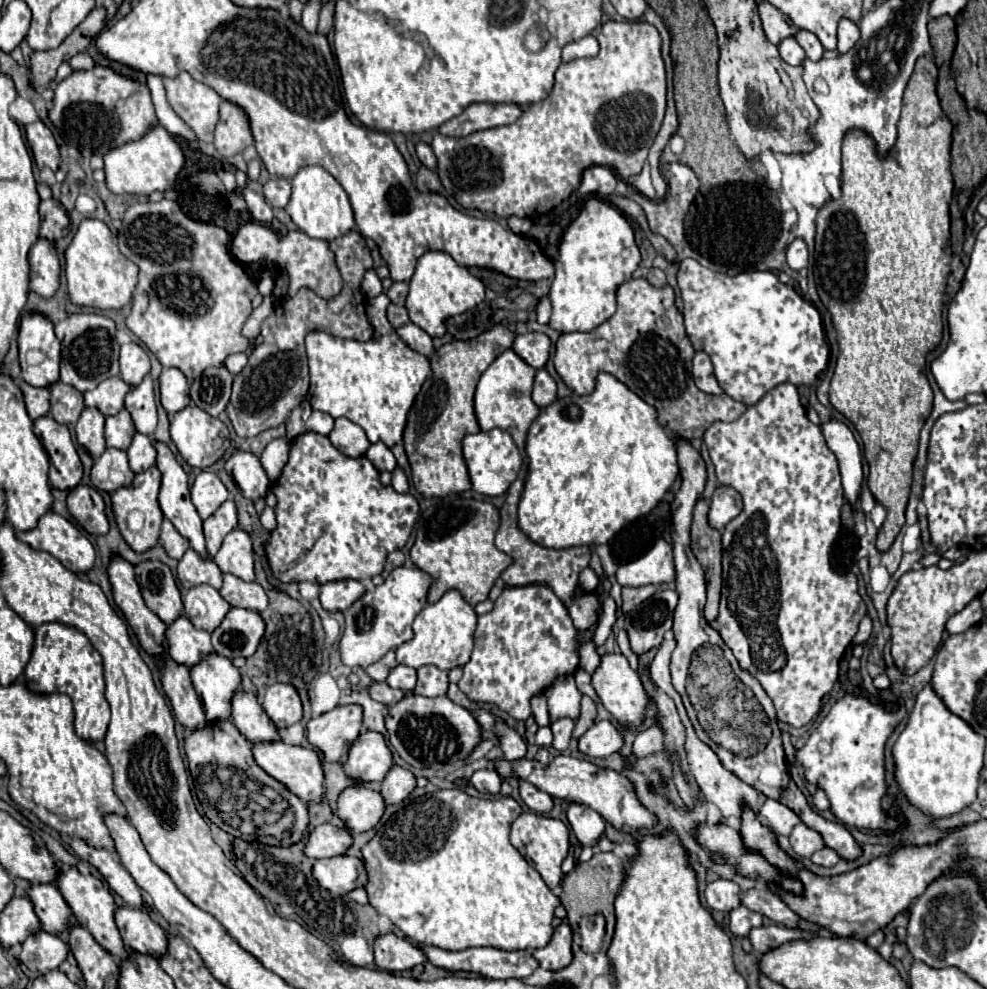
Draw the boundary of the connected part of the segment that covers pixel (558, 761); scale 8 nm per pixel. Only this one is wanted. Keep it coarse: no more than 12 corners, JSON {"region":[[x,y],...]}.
{"region":[[556,756],[502,760],[550,796],[590,806],[618,830],[652,828],[632,784],[616,770]]}

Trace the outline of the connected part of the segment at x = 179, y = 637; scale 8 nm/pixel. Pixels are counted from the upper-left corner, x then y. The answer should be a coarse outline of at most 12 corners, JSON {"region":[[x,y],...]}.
{"region":[[186,616],[168,626],[172,660],[188,668],[214,652]]}

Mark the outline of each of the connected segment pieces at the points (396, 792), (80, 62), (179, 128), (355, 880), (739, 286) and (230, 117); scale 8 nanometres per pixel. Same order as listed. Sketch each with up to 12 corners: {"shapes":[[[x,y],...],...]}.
{"shapes":[[[392,766],[380,784],[386,804],[402,802],[416,776]],[[88,52],[68,60],[72,70],[90,70],[94,60]],[[146,74],[160,124],[198,148],[198,140],[174,114],[166,100],[162,78]],[[336,856],[314,864],[314,878],[334,894],[366,888],[364,862]],[[678,264],[686,334],[754,406],[816,384],[822,318],[774,272]],[[224,100],[214,130],[224,158],[252,142],[242,108]]]}

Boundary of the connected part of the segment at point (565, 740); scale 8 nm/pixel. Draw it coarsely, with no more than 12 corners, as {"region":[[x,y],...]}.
{"region":[[562,718],[550,724],[552,746],[564,752],[570,744],[574,720]]}

